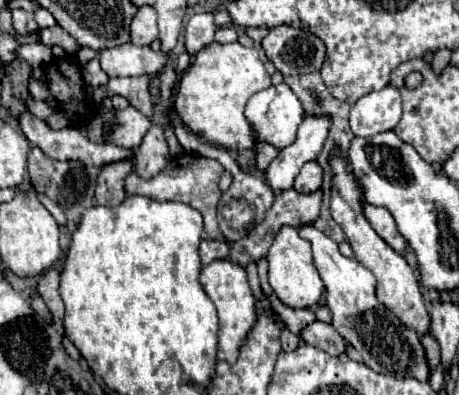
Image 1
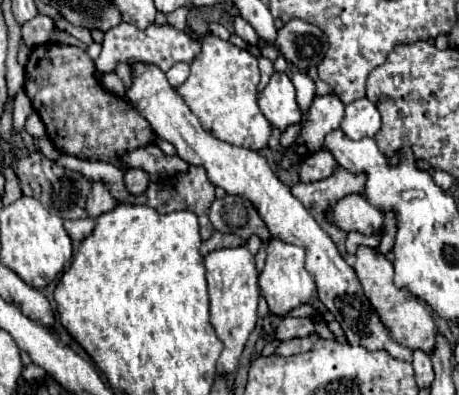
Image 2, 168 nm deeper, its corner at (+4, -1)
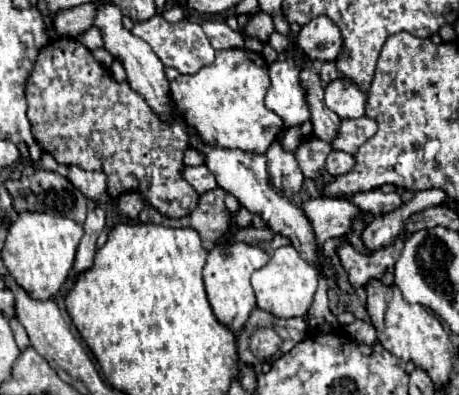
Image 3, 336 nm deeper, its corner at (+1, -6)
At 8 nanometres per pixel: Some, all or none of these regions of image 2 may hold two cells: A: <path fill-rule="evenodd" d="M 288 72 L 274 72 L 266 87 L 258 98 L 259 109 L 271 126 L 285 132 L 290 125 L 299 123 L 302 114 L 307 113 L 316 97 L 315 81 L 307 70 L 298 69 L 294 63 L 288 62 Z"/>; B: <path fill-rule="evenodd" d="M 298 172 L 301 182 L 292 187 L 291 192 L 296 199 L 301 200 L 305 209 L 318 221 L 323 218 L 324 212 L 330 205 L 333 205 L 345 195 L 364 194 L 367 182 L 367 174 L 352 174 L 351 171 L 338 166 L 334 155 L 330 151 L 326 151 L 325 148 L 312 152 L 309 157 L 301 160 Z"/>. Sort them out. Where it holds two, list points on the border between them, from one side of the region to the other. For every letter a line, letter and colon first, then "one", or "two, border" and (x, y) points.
A: two, border (288, 72), (295, 90), (295, 100), (302, 113)
B: two, border (337, 165), (324, 178), (311, 182), (301, 182)

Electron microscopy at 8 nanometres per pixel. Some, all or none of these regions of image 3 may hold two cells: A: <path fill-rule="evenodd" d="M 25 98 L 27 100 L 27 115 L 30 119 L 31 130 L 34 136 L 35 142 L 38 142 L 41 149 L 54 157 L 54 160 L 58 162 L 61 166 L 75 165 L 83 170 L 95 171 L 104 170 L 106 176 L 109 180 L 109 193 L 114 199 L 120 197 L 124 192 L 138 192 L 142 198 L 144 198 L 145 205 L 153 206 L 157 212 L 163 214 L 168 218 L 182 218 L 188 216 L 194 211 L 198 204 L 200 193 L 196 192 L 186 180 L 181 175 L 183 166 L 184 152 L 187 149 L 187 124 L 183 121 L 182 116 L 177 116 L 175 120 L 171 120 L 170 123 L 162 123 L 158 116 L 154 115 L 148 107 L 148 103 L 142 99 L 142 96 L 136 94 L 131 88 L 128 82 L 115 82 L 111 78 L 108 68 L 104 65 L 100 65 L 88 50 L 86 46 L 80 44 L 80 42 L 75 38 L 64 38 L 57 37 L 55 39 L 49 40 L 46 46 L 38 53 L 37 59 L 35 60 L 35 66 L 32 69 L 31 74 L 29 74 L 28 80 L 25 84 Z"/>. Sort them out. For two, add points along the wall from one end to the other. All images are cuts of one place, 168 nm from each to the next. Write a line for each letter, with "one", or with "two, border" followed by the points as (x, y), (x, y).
A: one

